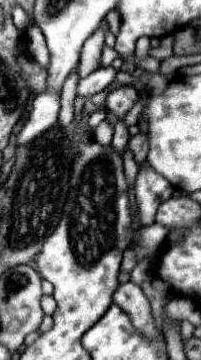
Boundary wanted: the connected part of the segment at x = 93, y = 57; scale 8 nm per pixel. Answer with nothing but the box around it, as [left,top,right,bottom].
[79,24,105,78]

